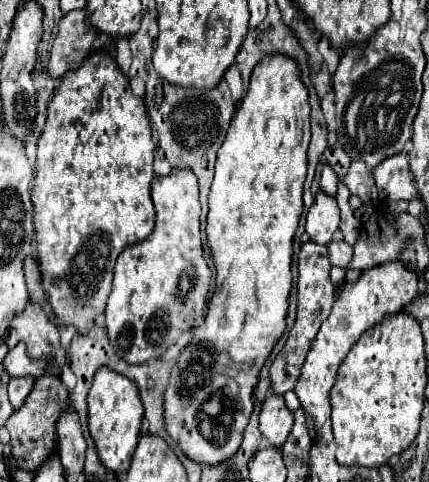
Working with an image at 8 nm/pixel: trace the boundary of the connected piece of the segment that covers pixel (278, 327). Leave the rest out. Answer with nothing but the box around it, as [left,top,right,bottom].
[165,55,311,465]

